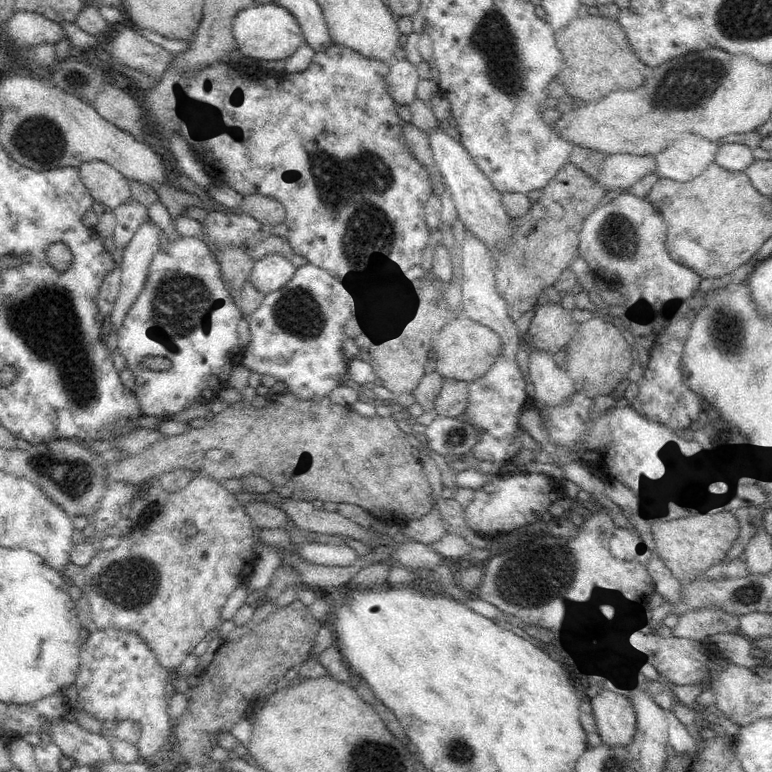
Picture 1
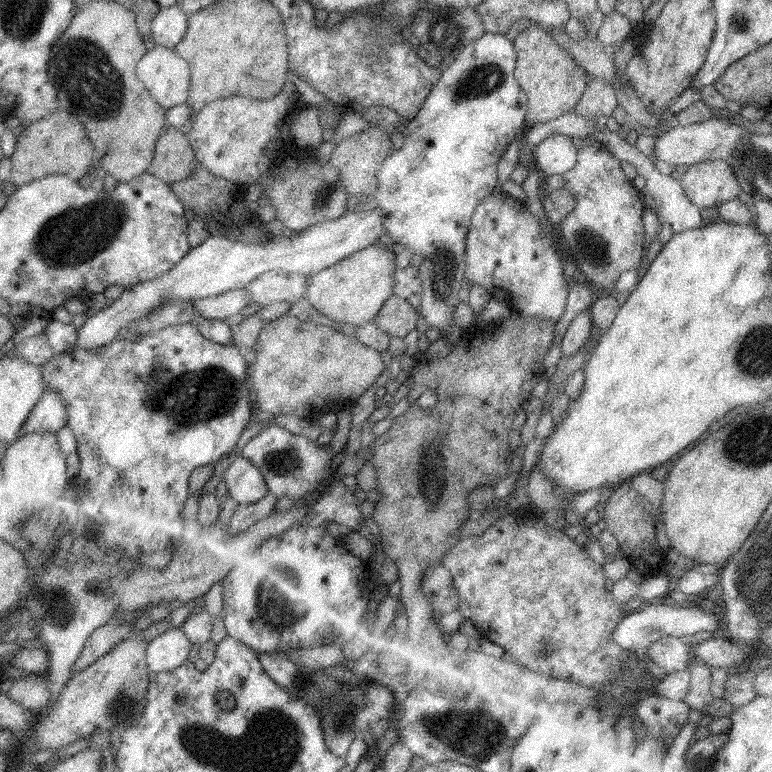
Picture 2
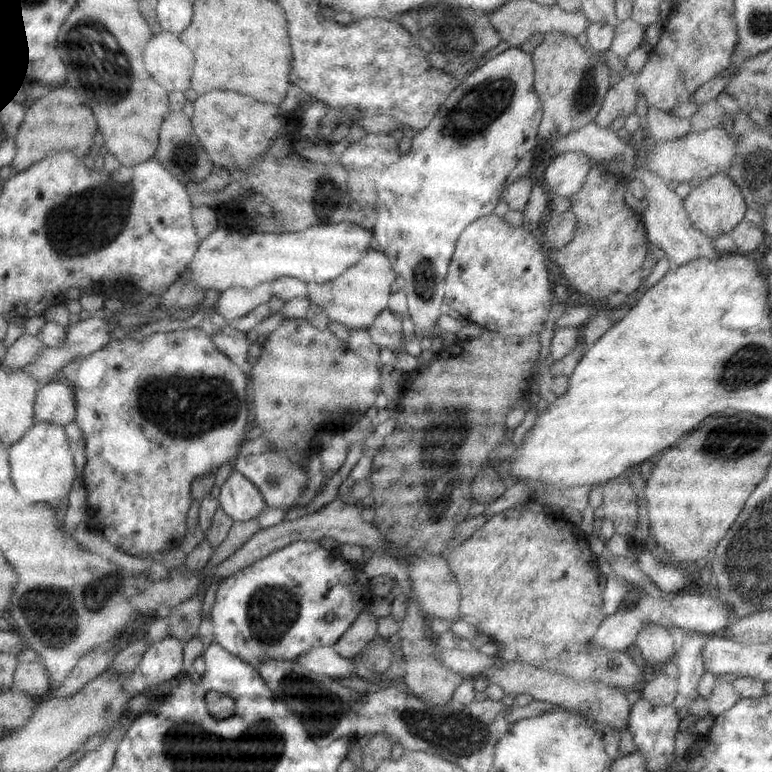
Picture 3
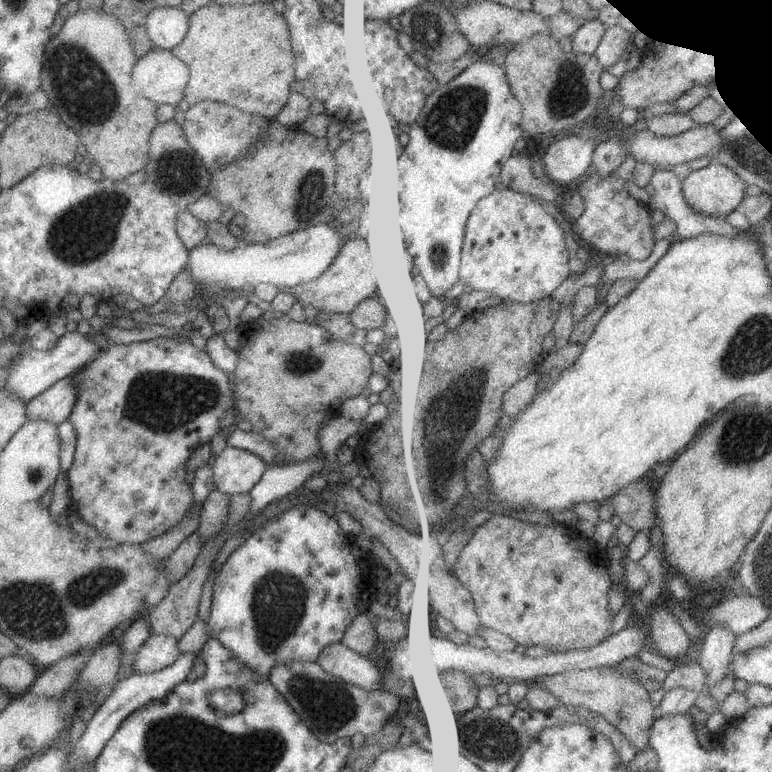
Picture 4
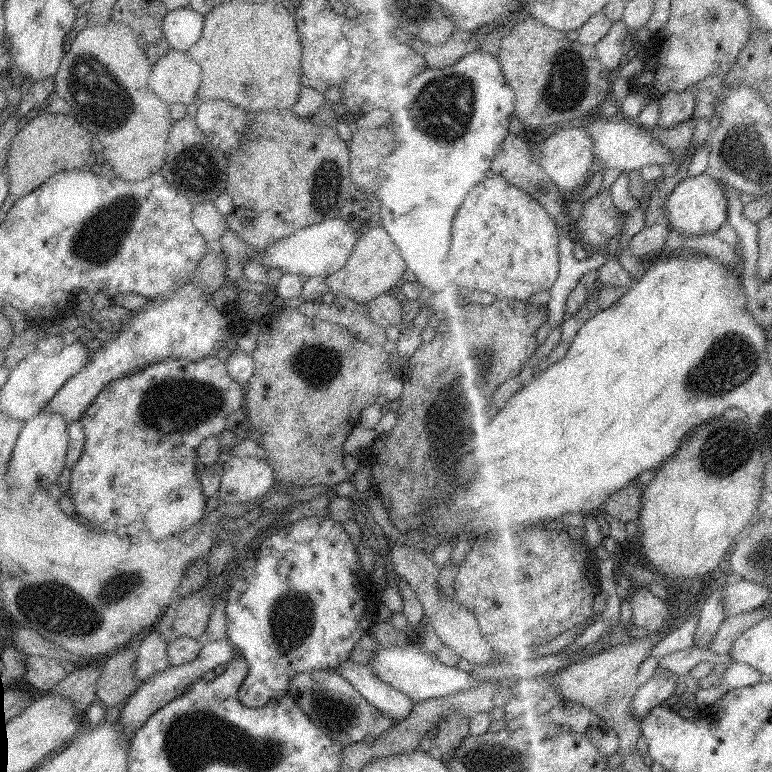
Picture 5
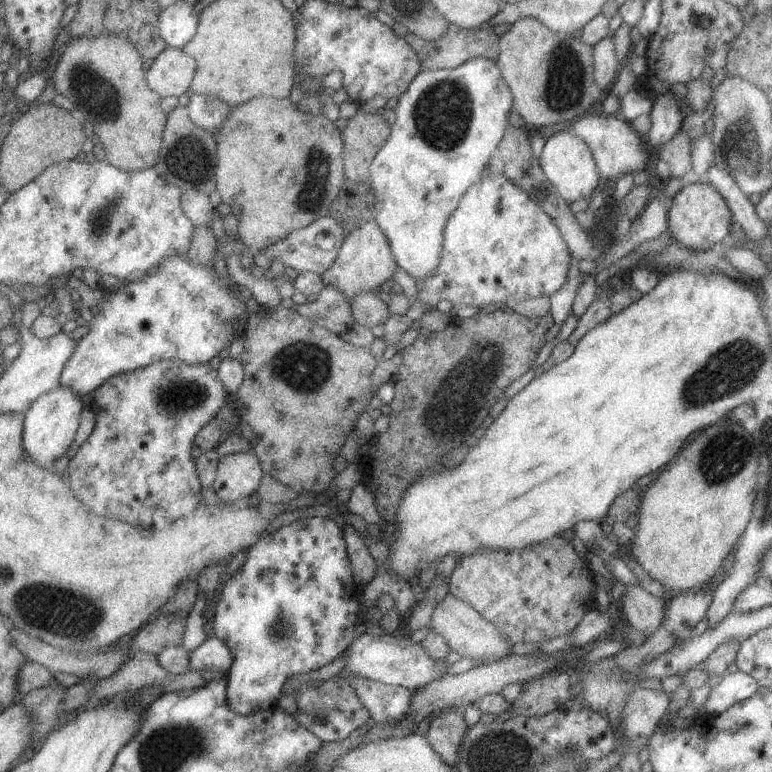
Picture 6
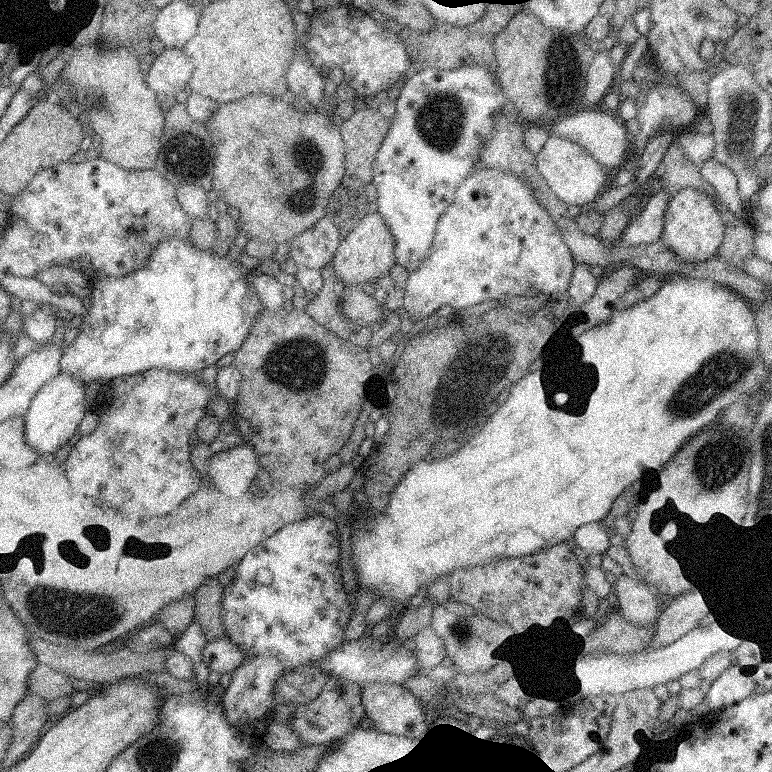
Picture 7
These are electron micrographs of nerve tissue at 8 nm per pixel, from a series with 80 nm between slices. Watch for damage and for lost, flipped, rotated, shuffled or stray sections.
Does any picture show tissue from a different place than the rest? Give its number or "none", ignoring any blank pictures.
none

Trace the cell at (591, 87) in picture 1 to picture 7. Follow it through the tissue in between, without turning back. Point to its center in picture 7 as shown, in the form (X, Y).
(49, 136)

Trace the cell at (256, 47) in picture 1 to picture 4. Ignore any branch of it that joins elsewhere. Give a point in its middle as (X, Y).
(29, 466)

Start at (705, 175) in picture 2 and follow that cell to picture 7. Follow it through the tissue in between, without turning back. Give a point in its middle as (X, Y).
(693, 230)

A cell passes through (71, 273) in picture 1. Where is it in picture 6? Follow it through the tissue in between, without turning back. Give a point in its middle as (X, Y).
(190, 749)

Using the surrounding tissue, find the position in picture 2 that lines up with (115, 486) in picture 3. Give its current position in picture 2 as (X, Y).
(111, 482)

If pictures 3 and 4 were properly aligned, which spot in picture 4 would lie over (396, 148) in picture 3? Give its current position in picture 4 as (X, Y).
(400, 146)

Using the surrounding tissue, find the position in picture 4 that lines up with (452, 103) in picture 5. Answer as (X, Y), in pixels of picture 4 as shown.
(458, 116)

